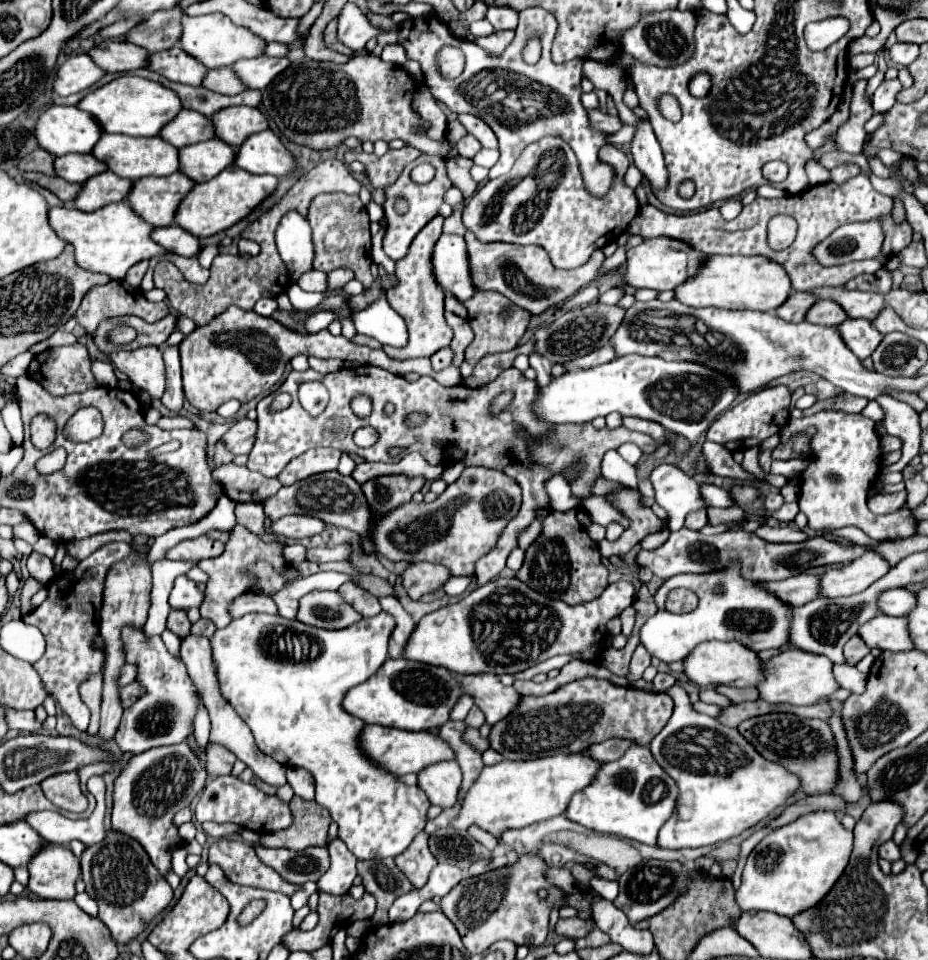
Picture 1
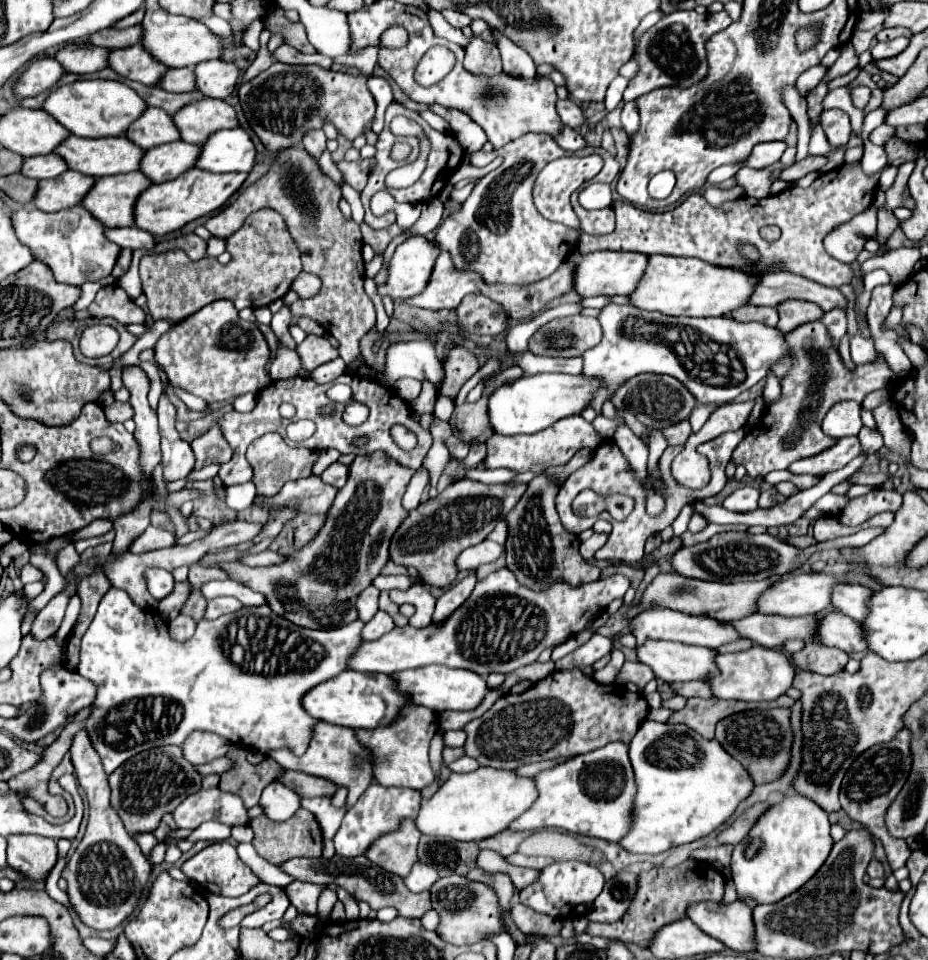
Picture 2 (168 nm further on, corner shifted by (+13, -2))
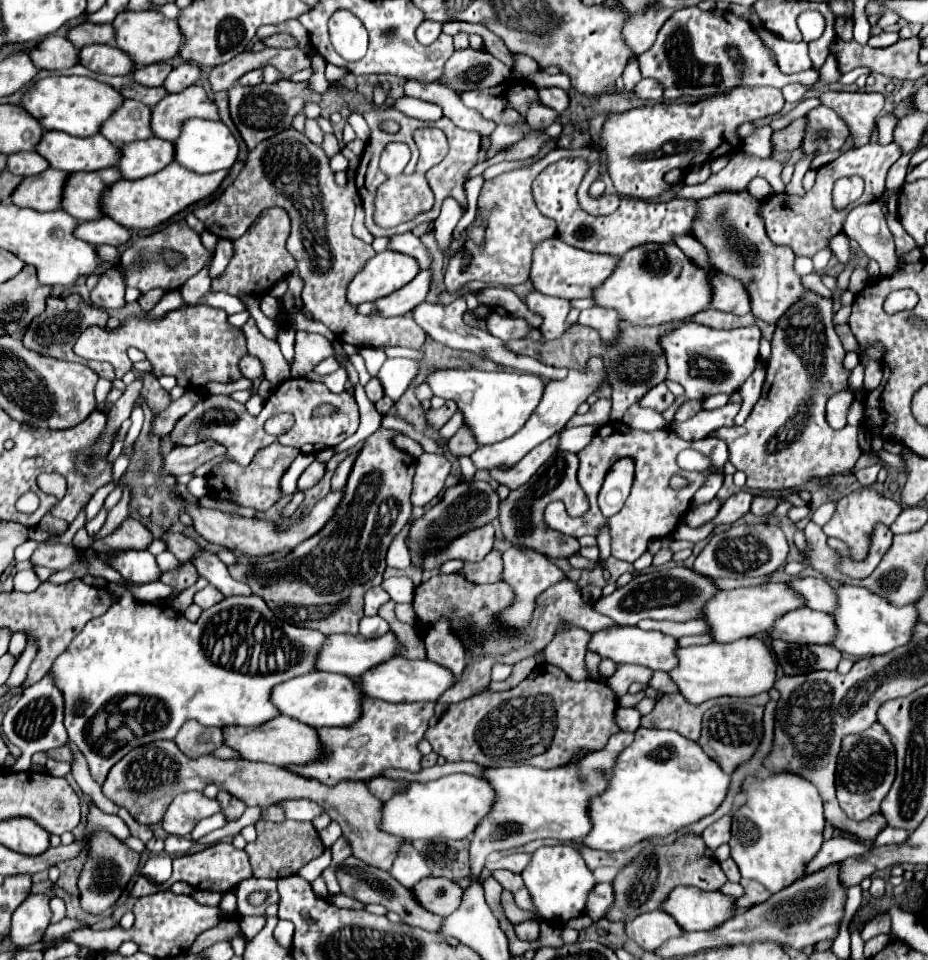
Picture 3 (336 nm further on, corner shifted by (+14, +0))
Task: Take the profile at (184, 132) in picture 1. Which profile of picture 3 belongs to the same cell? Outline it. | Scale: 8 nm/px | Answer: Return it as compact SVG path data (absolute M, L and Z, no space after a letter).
M126 99L100 127L100 133L114 145L152 137L150 109L144 103Z

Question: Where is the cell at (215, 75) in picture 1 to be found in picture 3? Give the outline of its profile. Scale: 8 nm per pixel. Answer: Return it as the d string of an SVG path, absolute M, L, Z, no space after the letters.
M152 63L144 67L134 67L130 75L136 83L142 83L146 87L160 87L170 71L172 71L172 65L168 63Z

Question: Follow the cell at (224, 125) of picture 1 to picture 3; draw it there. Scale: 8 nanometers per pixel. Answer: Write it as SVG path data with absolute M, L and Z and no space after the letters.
M186 87L176 95L166 95L156 107L152 107L152 133L160 139L174 141L180 135L180 127L190 117L218 119L218 107L210 101L208 93L198 87Z

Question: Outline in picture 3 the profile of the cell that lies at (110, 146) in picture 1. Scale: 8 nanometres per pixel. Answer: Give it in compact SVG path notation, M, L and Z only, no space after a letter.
M46 131L36 145L50 167L76 173L76 171L98 171L114 167L120 159L120 151L104 135L96 133L90 137L72 137L62 131Z

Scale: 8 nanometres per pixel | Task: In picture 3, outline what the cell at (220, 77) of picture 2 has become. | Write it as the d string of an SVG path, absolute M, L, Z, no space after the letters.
M180 63L180 65L176 65L176 67L170 71L168 79L164 81L164 89L166 89L168 93L180 93L180 91L184 91L186 87L196 85L198 77L200 77L200 67L198 67L198 65Z

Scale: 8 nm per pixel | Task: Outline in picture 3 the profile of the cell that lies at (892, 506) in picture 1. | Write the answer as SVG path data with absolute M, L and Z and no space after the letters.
M862 487L862 489L848 493L846 497L842 497L838 501L832 519L824 525L824 533L828 537L836 537L836 539L844 541L850 549L850 557L854 561L862 561L870 551L870 537L874 533L874 527L878 523L884 523L886 527L890 527L900 513L902 513L900 503L896 503L896 501L884 497L884 495L878 495L872 487Z

